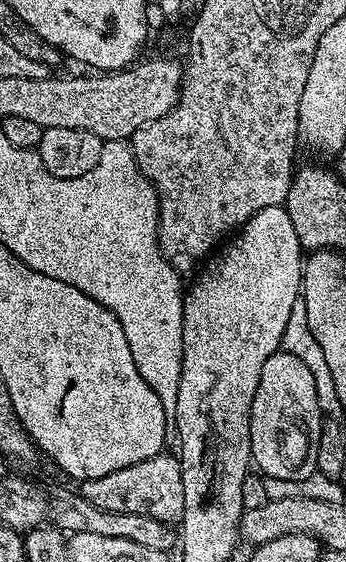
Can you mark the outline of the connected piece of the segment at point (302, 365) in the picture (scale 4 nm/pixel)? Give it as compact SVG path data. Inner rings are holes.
M279 351L260 371L260 383L250 408L250 456L266 477L303 481L316 472L316 447L324 414L316 399L316 379L304 359Z

